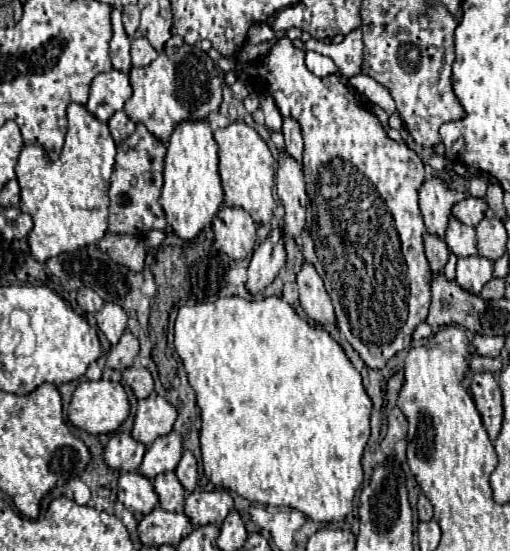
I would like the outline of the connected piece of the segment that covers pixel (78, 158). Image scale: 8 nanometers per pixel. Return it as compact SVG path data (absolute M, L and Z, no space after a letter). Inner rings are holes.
M72 102L66 110L66 116L68 116L66 142L56 160L48 160L48 152L42 146L26 144L16 164L16 178L22 192L20 210L30 214L34 220L34 228L28 236L28 244L30 244L32 256L40 262L52 256L58 256L60 252L74 252L88 244L96 244L106 234L106 228L108 228L108 204L110 204L108 186L110 186L110 174L114 168L116 142L108 130L108 124L98 120L86 106Z

